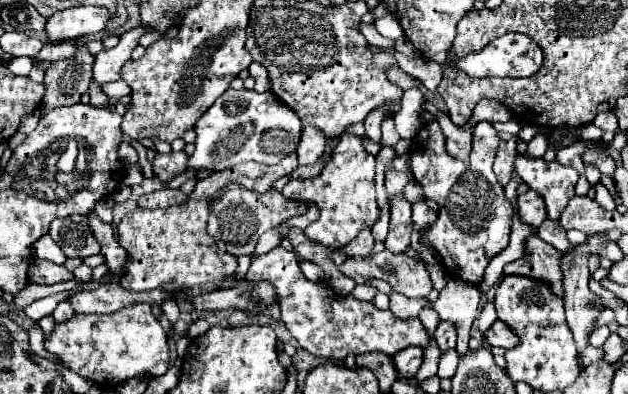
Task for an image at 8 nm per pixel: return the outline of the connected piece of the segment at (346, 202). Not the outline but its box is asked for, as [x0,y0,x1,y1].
[284,134,380,250]

